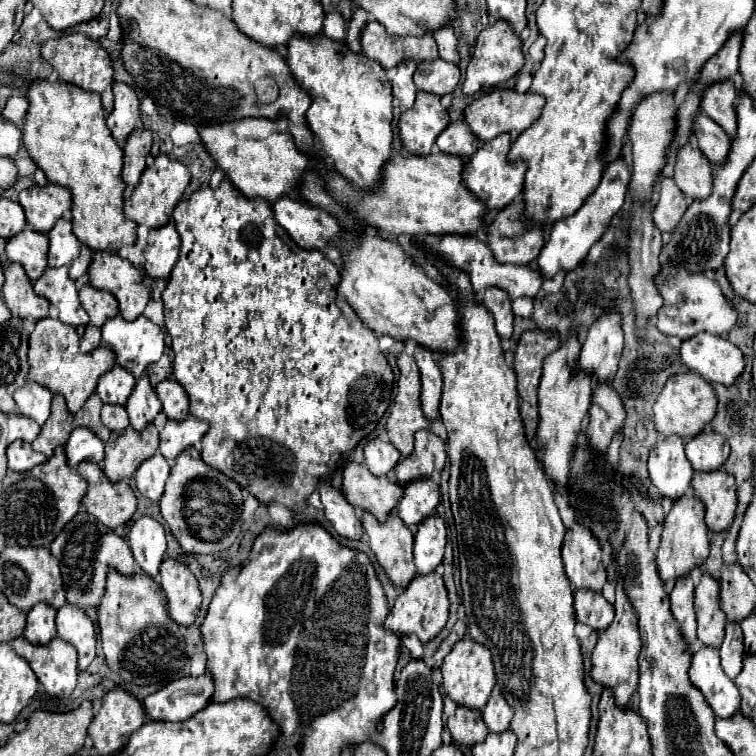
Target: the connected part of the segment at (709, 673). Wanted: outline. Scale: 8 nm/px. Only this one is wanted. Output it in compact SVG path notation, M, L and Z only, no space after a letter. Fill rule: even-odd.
M700 647L692 655L690 681L704 693L712 711L726 719L740 709L740 693L730 677L720 669L720 651Z

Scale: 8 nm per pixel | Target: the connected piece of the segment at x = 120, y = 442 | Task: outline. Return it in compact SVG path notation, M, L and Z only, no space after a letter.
M148 425L144 433L128 427L124 433L112 433L106 441L106 457L102 469L112 483L130 479L142 461L158 451L158 429Z

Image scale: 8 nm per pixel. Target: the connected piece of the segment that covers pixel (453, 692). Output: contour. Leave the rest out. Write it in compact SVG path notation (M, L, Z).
M460 639L452 647L452 651L444 657L442 663L442 677L444 677L444 691L446 695L460 707L468 709L482 709L492 693L492 687L496 685L492 655L484 645L478 645L472 639Z

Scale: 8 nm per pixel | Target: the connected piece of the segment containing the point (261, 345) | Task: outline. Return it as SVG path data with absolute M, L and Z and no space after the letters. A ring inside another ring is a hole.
M228 179L220 183L218 189L202 187L192 193L190 201L180 201L172 213L176 229L180 233L182 251L180 259L174 265L166 291L162 293L164 301L164 327L172 337L172 375L184 387L190 397L190 415L196 419L208 421L210 429L202 439L202 461L218 471L222 471L234 483L246 487L250 495L254 495L262 505L270 505L272 501L282 503L288 509L296 509L300 503L306 503L308 497L316 491L318 481L328 477L332 471L338 469L340 459L346 453L352 453L354 447L368 437L376 423L386 413L390 399L392 399L392 383L394 373L378 347L378 337L372 329L362 327L362 321L356 315L346 315L336 305L336 285L340 283L338 267L328 261L320 251L304 251L300 249L284 229L280 229L272 217L272 205L264 199L248 199L244 197Z

